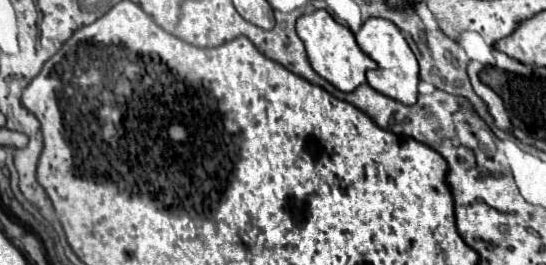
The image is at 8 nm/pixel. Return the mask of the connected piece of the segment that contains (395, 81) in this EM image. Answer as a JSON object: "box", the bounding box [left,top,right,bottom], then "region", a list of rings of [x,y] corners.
{"box":[355,18,419,104],"region":[[[369,18],[361,30],[355,34],[359,48],[377,62],[377,70],[367,72],[367,84],[377,90],[379,94],[393,98],[401,104],[415,104],[417,102],[417,84],[419,84],[419,64],[411,48],[407,46],[401,30],[385,20],[385,18]]]}

